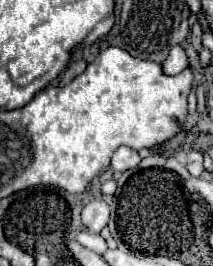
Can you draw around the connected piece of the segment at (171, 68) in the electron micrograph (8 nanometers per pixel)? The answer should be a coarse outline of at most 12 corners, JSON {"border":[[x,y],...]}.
{"border":[[171,47],[163,63],[169,75],[181,73],[189,60],[183,47]]}

